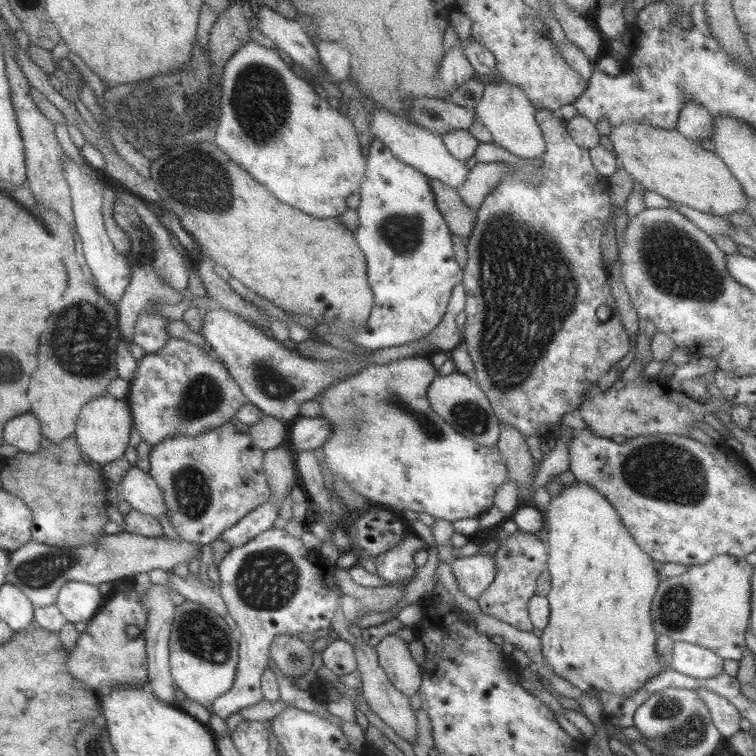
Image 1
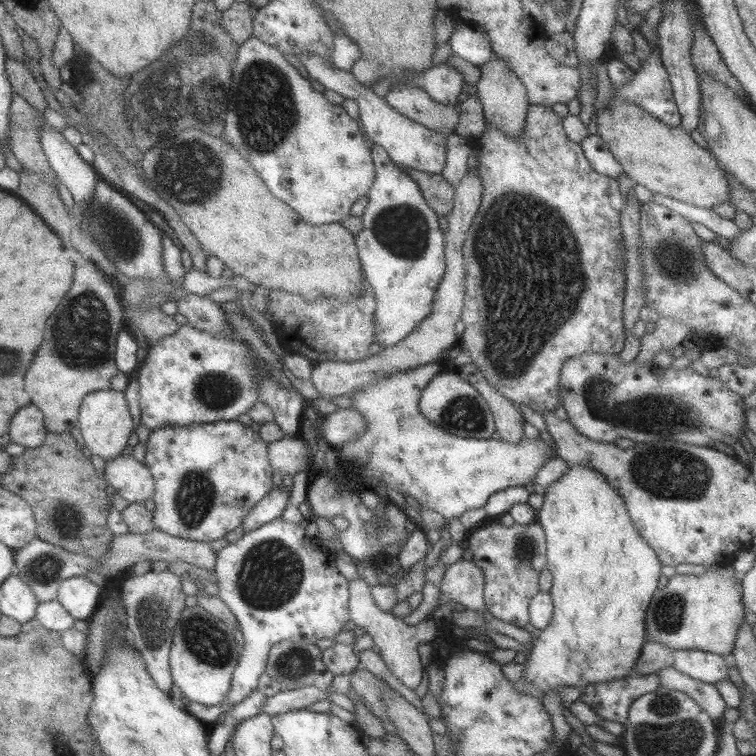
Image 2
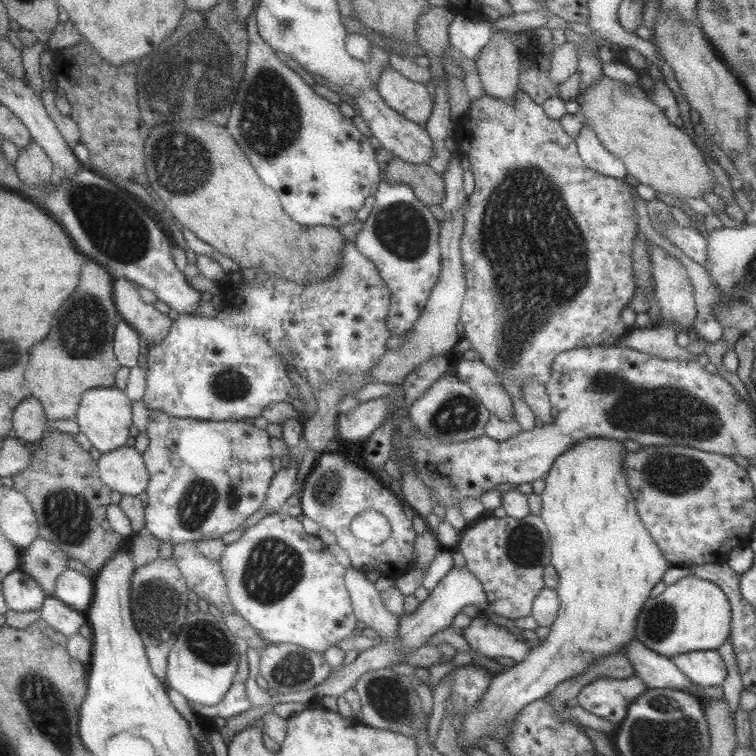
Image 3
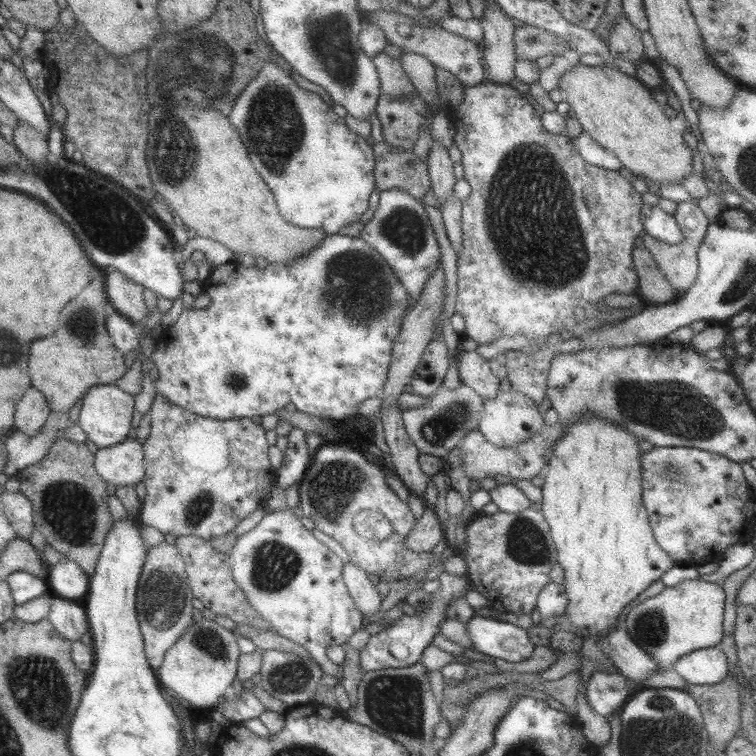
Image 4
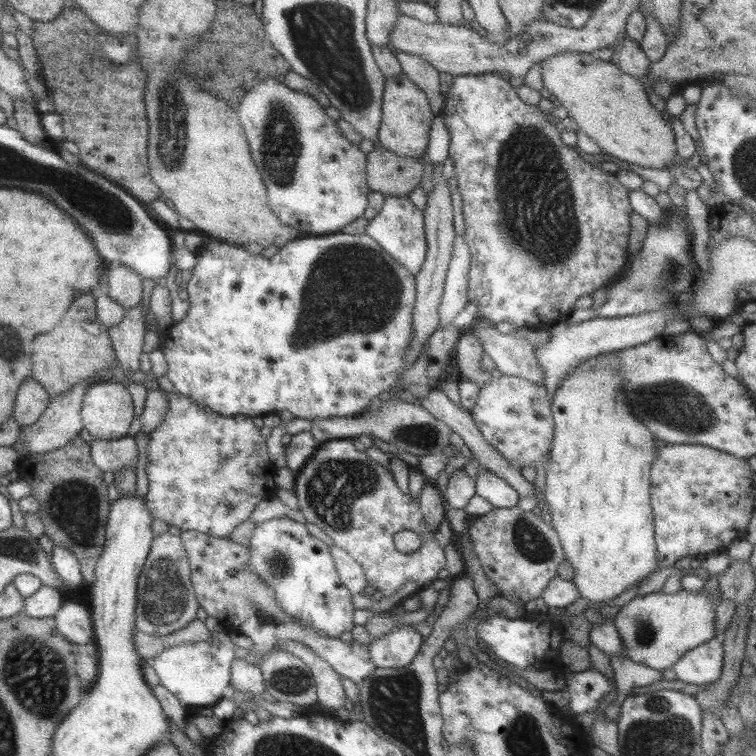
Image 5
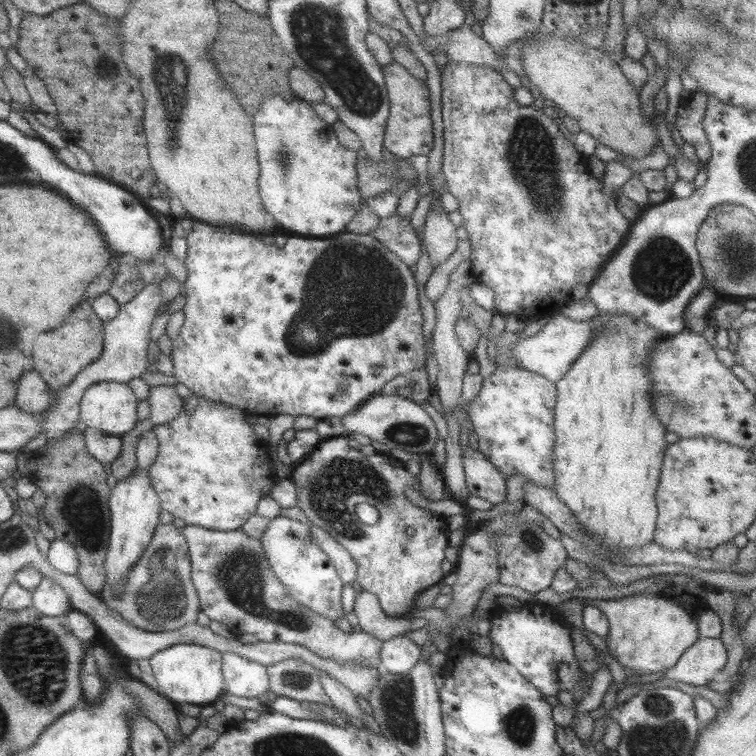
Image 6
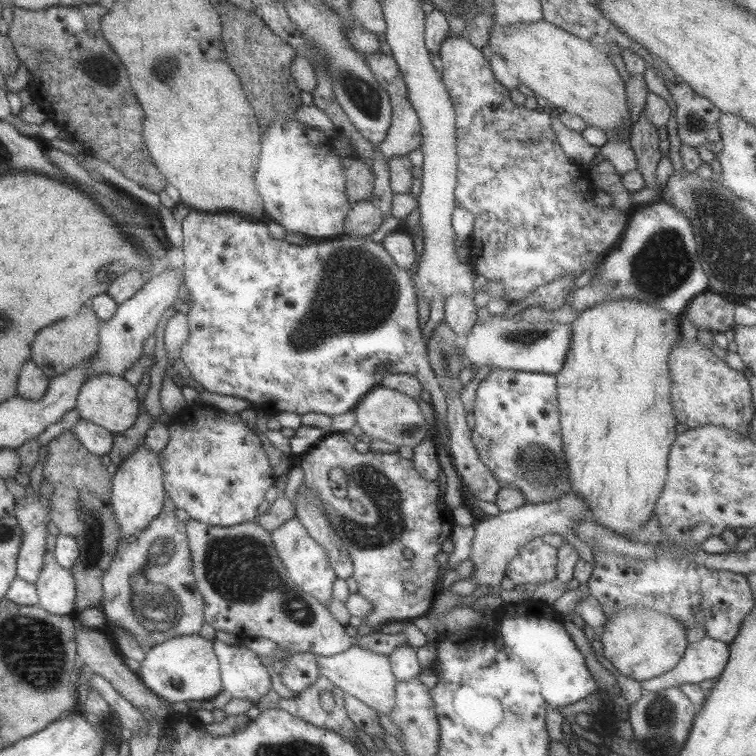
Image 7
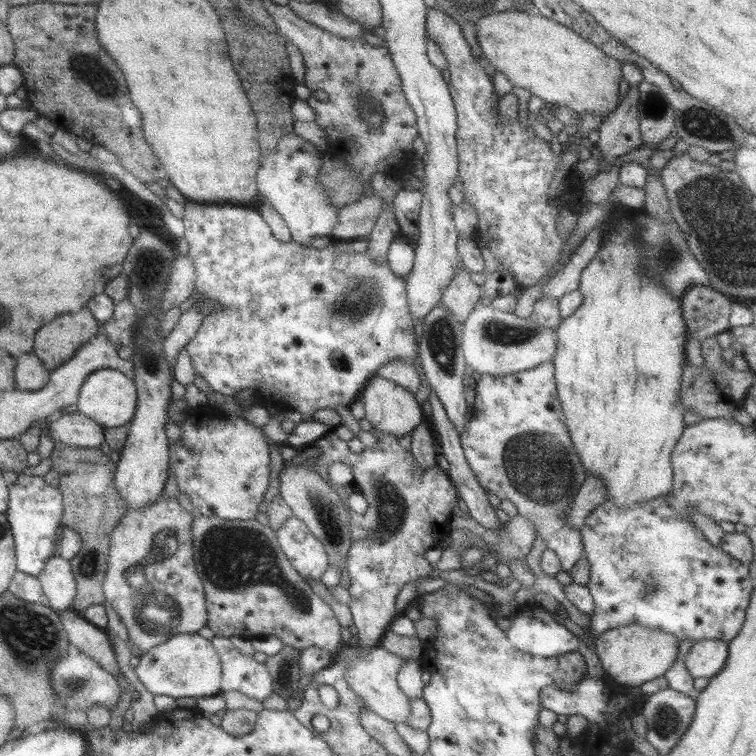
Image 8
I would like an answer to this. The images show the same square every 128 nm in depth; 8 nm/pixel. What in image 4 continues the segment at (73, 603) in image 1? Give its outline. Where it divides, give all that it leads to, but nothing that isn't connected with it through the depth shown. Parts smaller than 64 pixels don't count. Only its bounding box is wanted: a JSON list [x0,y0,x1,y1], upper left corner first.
[45,558,88,601]

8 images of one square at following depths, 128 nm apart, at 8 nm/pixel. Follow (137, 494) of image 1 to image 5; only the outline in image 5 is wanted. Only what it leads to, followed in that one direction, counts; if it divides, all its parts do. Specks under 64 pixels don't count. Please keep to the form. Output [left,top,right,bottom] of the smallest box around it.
[89,435,137,474]

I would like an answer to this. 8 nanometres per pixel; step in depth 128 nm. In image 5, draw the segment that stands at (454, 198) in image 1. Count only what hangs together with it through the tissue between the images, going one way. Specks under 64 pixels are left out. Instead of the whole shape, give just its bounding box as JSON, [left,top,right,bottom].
[366,148,423,197]

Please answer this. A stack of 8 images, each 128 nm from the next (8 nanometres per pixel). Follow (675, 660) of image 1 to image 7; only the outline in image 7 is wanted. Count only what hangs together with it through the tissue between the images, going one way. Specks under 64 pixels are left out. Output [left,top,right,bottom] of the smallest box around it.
[640,637,728,692]

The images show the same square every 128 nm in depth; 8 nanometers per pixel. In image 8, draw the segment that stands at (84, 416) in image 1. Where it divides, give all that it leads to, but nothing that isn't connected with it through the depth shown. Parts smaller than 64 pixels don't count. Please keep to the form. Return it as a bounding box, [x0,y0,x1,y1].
[76,368,137,428]

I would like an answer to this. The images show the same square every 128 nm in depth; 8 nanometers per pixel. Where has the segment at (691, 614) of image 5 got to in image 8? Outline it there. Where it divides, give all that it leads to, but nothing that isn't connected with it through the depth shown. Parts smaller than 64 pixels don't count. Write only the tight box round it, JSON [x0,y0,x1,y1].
[593,624,679,688]

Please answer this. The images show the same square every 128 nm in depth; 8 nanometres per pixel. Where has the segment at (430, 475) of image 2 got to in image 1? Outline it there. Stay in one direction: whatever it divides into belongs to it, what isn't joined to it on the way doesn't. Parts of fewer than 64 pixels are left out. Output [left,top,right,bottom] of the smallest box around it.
[315,356,507,522]

